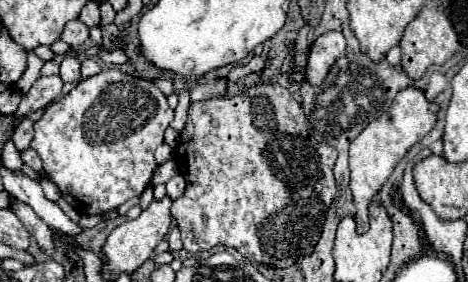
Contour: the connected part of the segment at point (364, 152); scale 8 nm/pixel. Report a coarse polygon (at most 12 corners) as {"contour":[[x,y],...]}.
{"contour":[[417,88],[349,146],[357,232],[397,162],[437,120]]}

